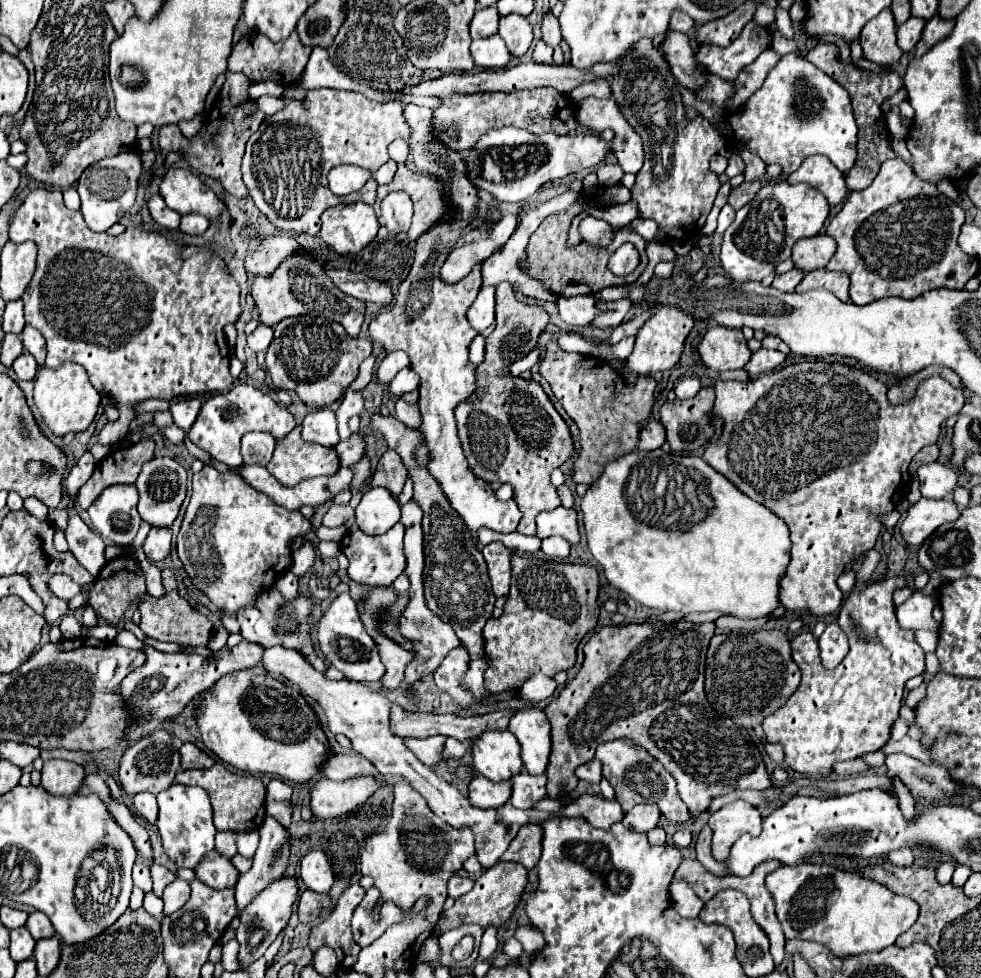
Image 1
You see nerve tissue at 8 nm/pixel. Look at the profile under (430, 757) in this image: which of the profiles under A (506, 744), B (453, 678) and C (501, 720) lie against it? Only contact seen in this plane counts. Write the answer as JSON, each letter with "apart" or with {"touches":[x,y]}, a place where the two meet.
{"A":"apart","B":"apart","C":{"touches":[425,737]}}

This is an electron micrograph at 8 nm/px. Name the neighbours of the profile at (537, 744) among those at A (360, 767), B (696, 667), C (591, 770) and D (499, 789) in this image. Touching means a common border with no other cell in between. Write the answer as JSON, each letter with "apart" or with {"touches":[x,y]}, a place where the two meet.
{"A":"apart","B":{"touches":[551,739]},"C":"apart","D":"apart"}

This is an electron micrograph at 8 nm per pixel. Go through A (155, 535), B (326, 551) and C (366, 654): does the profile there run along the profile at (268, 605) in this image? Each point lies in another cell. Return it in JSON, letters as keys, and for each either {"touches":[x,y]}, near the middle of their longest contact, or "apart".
{"A":"apart","B":"apart","C":{"touches":[324,661]}}

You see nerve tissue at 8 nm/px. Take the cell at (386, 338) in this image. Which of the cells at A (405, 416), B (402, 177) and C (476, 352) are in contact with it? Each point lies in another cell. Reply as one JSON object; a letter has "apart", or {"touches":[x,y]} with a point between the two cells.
{"A":{"touches":[420,415]},"B":{"touches":[431,227]},"C":{"touches":[467,351]}}

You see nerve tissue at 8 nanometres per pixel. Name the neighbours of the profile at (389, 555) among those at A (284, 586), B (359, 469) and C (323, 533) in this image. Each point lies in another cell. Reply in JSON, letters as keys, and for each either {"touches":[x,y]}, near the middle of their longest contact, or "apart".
{"A":"apart","B":"apart","C":{"touches":[343,537]}}

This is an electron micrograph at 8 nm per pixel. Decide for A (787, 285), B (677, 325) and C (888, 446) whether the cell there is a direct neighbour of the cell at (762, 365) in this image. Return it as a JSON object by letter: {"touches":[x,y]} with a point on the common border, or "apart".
{"A":"apart","B":"apart","C":{"touches":[766,373]}}

